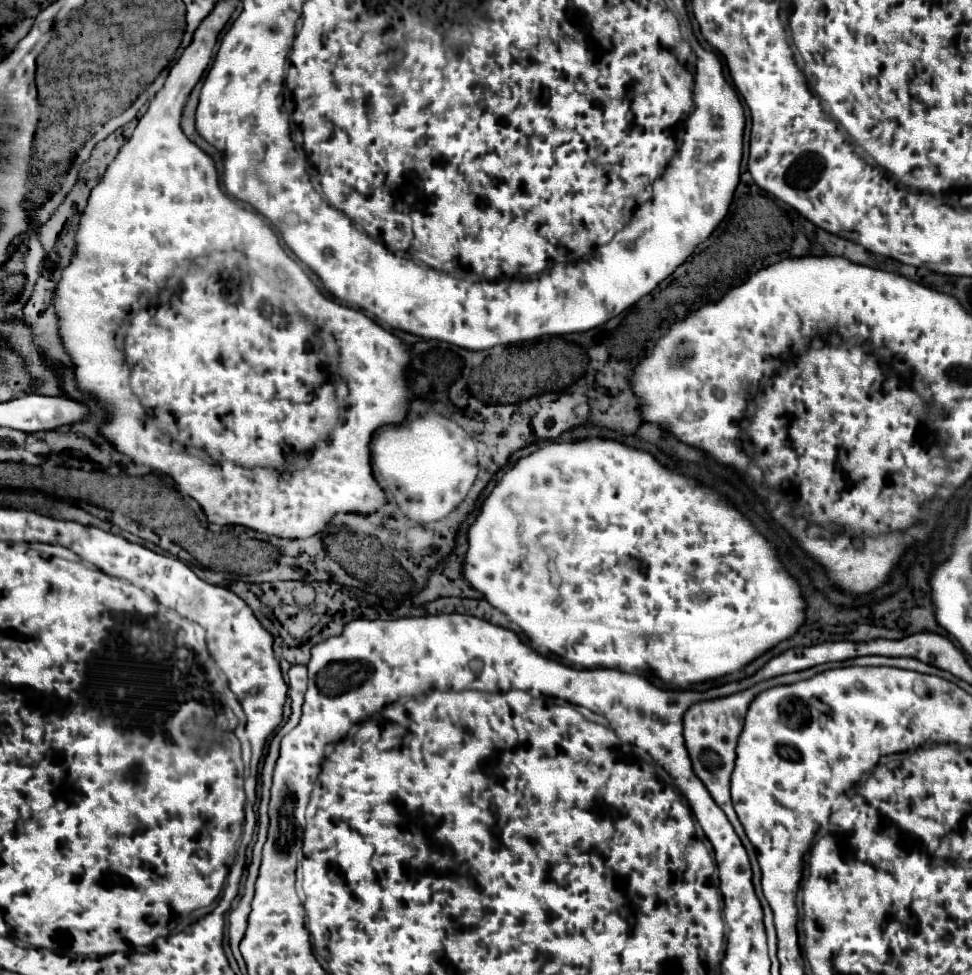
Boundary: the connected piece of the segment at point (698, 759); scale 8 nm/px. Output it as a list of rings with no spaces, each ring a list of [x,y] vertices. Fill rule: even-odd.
[[[862,656],[862,658],[854,658],[854,660],[844,660],[844,662],[830,662],[830,664],[814,666],[814,668],[810,668],[810,670],[804,670],[804,672],[794,672],[794,674],[786,674],[786,676],[778,676],[778,678],[770,678],[770,680],[764,680],[764,682],[760,682],[760,684],[756,684],[756,686],[748,688],[748,690],[742,690],[742,692],[738,692],[738,694],[732,694],[732,696],[726,696],[726,698],[716,698],[716,700],[710,700],[710,702],[698,702],[698,704],[690,706],[690,708],[686,710],[686,714],[684,714],[684,740],[686,740],[686,748],[688,748],[688,754],[690,754],[690,760],[692,760],[694,772],[696,772],[696,776],[698,776],[702,782],[704,782],[704,786],[706,786],[706,788],[708,788],[708,792],[712,794],[714,802],[716,802],[716,804],[718,804],[718,806],[724,810],[724,814],[728,816],[728,820],[730,820],[730,824],[734,826],[736,834],[740,836],[740,840],[742,840],[744,848],[748,850],[748,856],[752,858],[752,862],[754,862],[754,858],[756,858],[754,846],[752,846],[752,844],[750,844],[750,840],[746,838],[744,830],[742,830],[742,824],[738,822],[738,816],[736,816],[736,812],[734,812],[734,808],[732,808],[732,800],[730,800],[730,776],[732,776],[732,772],[734,772],[734,760],[736,760],[736,744],[738,744],[738,736],[742,734],[744,716],[746,716],[746,712],[748,712],[748,706],[750,706],[750,702],[752,702],[752,700],[754,700],[754,698],[756,698],[760,692],[764,692],[764,690],[768,690],[768,688],[774,688],[774,686],[780,686],[780,684],[798,682],[798,680],[806,680],[806,678],[812,678],[812,676],[816,676],[816,674],[820,674],[820,672],[828,670],[828,668],[838,668],[838,666],[894,666],[894,668],[914,670],[914,672],[922,672],[922,674],[936,674],[936,676],[942,676],[942,678],[946,678],[946,676],[948,676],[948,672],[944,672],[944,670],[938,670],[938,668],[934,668],[934,666],[930,666],[930,664],[924,664],[924,662],[920,662],[920,660],[914,660],[914,658]]]

